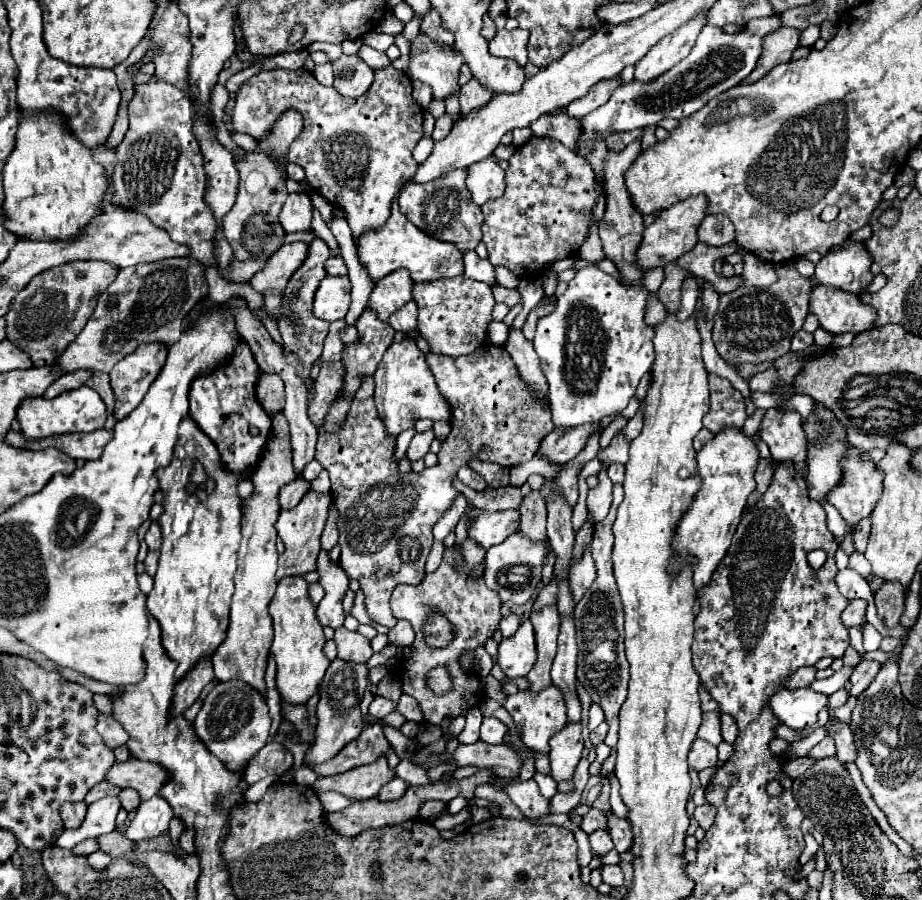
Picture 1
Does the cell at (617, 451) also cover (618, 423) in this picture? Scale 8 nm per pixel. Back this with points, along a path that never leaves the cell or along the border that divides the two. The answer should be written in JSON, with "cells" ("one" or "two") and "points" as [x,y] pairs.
{"cells":"two","points":[[601,450],[612,442],[612,438],[618,432],[623,431]]}

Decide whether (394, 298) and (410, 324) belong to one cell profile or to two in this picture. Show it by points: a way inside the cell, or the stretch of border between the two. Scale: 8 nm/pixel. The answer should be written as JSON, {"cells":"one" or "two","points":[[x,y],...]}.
{"cells":"two","points":[[388,322],[390,316],[393,316],[395,313],[398,313],[405,305],[408,305],[411,301],[413,301]]}

